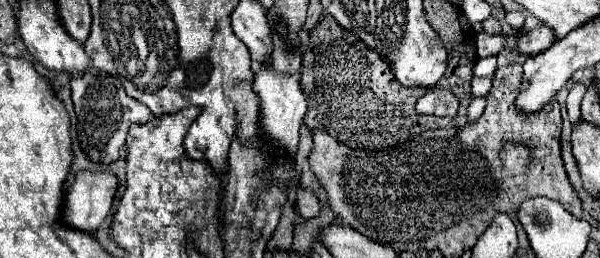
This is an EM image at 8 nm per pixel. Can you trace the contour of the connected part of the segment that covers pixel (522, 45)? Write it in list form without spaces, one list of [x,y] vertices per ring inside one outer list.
[[[539,25],[517,37],[517,49],[523,55],[537,55],[549,49],[553,43],[553,31],[547,25]]]

